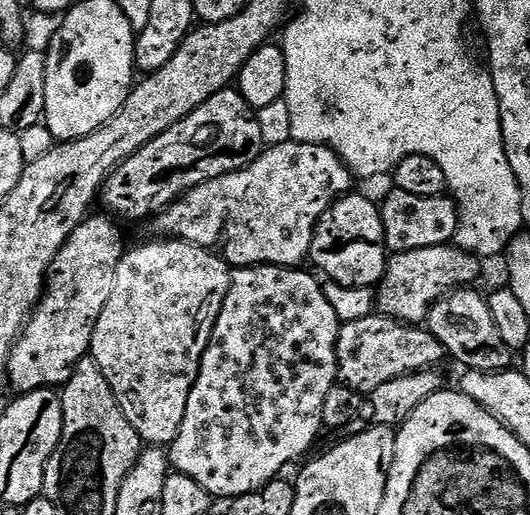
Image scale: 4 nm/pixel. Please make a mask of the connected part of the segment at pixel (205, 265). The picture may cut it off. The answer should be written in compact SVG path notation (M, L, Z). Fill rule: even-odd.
M153 240L145 242L142 246L126 249L125 255L119 260L119 268L115 272L115 288L103 312L99 312L99 320L95 324L95 332L91 336L89 354L99 364L99 372L107 376L107 384L111 384L111 392L123 408L123 416L131 420L131 428L141 438L142 443L153 448L168 448L172 446L175 436L179 436L179 428L183 424L183 412L187 412L187 396L191 396L191 388L199 376L199 368L203 360L203 352L209 346L215 324L219 320L219 312L223 308L223 300L227 300L227 292L231 288L233 279L231 267L216 249L207 246L196 246L190 242L180 240Z

